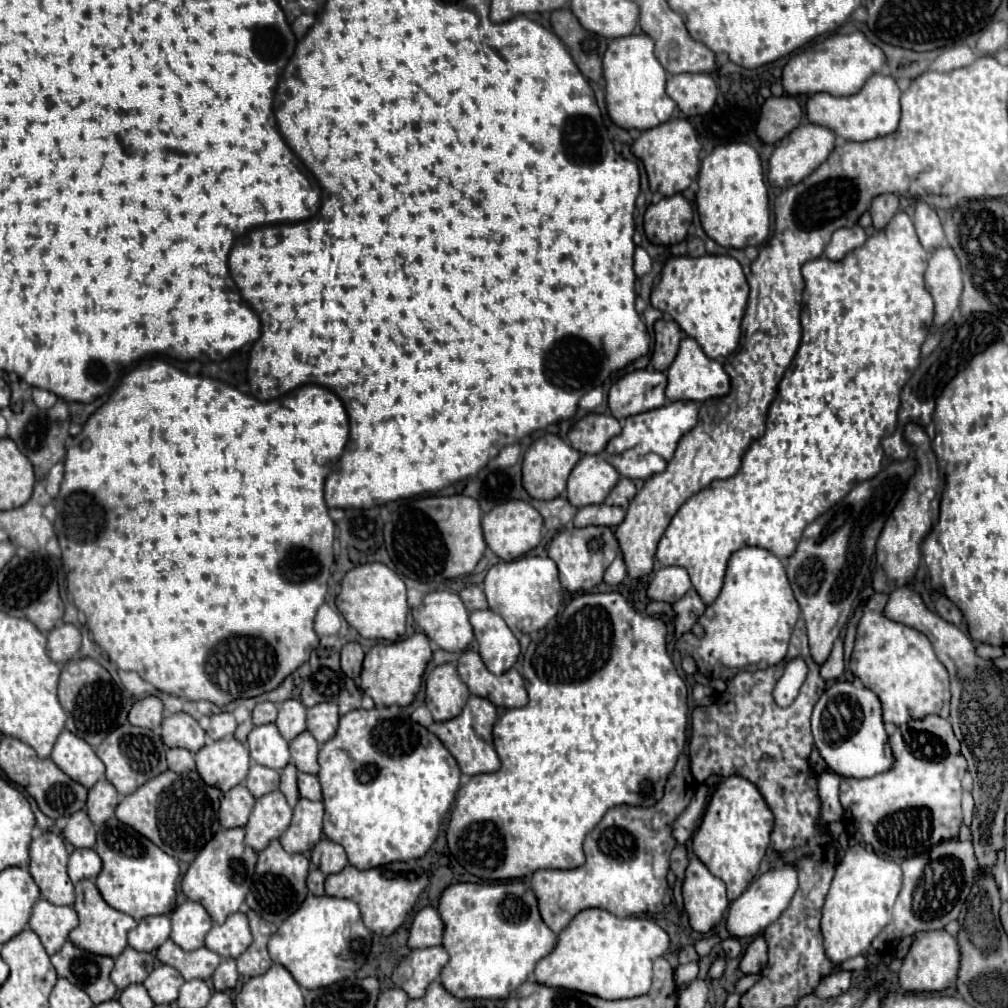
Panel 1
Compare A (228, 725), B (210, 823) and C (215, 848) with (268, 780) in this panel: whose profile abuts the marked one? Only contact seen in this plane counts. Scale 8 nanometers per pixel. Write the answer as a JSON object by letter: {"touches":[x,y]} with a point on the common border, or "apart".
{"A":"apart","B":"apart","C":"apart"}

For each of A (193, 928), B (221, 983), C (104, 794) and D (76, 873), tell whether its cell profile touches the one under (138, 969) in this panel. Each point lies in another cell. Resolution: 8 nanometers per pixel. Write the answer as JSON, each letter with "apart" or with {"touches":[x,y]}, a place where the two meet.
{"A":"apart","B":"apart","C":"apart","D":"apart"}

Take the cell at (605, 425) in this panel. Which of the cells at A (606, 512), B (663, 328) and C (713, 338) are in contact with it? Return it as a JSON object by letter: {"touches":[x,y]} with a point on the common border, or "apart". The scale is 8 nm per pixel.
{"A":"apart","B":"apart","C":"apart"}

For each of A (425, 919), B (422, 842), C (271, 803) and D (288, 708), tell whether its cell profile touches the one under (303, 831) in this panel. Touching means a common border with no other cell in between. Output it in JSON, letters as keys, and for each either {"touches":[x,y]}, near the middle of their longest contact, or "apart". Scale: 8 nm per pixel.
{"A":"apart","B":{"touches":[323,817]},"C":{"touches":[289,824]},"D":"apart"}

